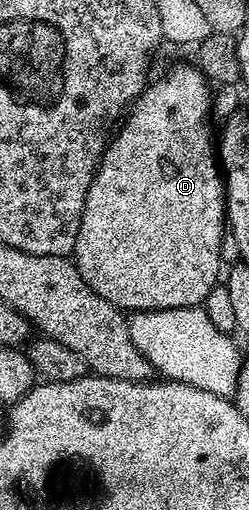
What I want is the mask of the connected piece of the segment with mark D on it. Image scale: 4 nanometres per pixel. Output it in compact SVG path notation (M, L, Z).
M193 63L178 64L155 84L154 81L147 83L142 89L142 95L134 101L128 115L121 121L122 129L120 124L110 143L106 145L106 152L92 178L92 186L88 186L88 198L84 202L80 230L76 234L76 246L72 253L80 278L84 278L84 282L88 282L88 286L92 286L92 290L96 290L100 298L104 298L104 302L112 302L112 306L130 314L155 312L157 308L196 308L205 305L208 294L219 284L220 273L224 268L221 260L221 238L228 231L226 182L216 155L216 136L213 131L210 133L210 120L212 121L212 88L206 76Z

